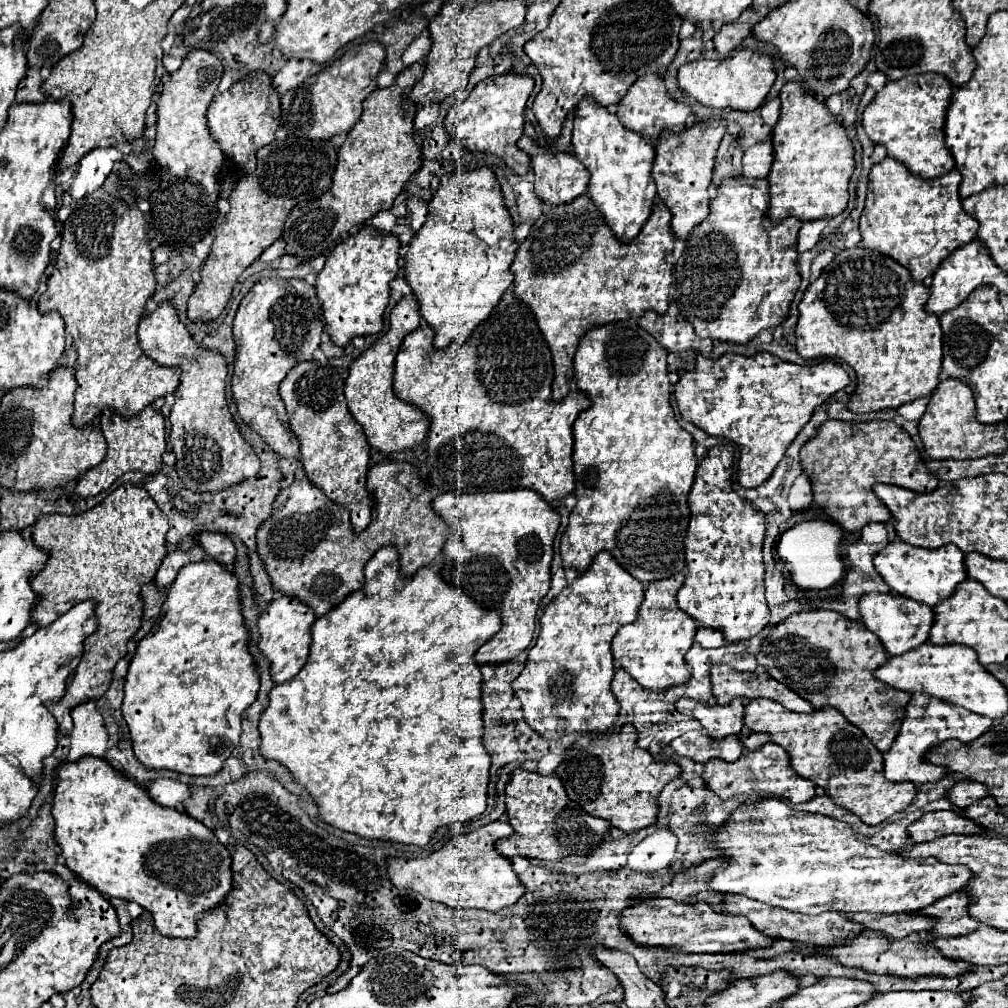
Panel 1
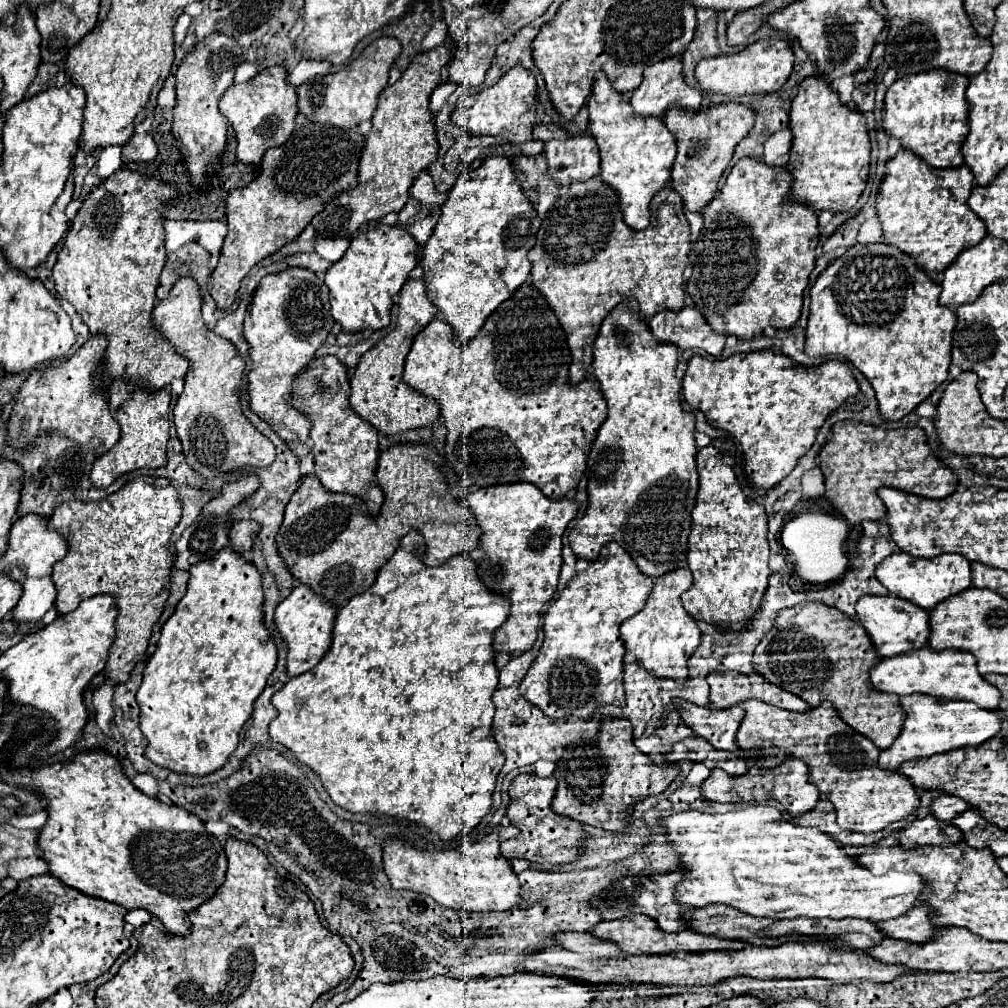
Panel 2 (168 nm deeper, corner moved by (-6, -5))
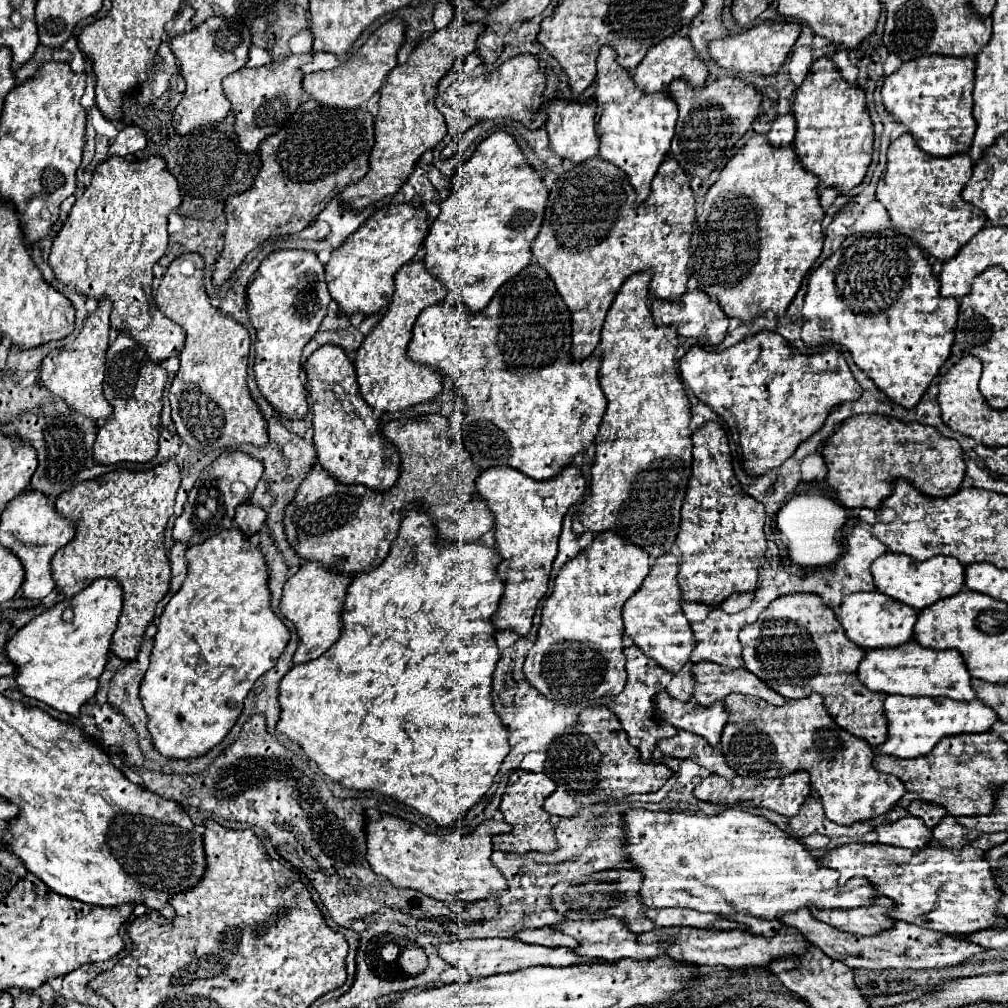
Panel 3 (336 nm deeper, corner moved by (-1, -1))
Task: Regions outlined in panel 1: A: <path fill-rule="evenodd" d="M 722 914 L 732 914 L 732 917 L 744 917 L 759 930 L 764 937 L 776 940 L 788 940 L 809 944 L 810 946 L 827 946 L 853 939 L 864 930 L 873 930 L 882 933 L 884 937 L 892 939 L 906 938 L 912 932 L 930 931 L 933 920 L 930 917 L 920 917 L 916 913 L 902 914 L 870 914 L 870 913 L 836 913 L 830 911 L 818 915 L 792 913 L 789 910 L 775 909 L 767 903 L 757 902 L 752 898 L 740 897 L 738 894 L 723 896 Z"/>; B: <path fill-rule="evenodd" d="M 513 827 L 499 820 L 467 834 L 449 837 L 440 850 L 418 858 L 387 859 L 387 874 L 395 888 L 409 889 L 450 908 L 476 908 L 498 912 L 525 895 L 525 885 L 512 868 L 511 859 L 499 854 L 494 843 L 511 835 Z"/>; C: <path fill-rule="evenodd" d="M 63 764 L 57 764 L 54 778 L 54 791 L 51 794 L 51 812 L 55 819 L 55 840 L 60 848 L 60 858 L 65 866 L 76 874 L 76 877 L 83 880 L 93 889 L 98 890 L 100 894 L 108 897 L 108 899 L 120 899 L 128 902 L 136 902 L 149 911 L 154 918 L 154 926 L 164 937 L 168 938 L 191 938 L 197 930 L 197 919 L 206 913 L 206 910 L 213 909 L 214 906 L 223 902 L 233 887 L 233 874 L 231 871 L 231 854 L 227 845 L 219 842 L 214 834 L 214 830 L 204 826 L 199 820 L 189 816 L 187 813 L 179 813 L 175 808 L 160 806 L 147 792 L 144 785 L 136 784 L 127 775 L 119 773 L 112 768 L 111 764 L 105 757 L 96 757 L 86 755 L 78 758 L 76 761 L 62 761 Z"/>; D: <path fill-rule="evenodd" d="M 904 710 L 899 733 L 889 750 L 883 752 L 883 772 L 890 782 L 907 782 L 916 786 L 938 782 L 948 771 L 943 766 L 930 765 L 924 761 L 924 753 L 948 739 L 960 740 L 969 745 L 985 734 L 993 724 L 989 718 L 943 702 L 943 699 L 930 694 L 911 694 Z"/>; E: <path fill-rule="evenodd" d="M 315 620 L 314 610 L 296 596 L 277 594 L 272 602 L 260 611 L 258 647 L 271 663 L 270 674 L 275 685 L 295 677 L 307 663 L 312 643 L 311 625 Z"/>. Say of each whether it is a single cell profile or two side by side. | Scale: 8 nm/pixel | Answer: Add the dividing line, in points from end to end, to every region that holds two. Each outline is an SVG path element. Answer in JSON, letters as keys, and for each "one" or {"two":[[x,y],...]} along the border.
{"A":{"two":[[846,913],[845,915],[850,920],[857,922],[864,929]]},"B":"one","C":"one","D":"one","E":"one"}

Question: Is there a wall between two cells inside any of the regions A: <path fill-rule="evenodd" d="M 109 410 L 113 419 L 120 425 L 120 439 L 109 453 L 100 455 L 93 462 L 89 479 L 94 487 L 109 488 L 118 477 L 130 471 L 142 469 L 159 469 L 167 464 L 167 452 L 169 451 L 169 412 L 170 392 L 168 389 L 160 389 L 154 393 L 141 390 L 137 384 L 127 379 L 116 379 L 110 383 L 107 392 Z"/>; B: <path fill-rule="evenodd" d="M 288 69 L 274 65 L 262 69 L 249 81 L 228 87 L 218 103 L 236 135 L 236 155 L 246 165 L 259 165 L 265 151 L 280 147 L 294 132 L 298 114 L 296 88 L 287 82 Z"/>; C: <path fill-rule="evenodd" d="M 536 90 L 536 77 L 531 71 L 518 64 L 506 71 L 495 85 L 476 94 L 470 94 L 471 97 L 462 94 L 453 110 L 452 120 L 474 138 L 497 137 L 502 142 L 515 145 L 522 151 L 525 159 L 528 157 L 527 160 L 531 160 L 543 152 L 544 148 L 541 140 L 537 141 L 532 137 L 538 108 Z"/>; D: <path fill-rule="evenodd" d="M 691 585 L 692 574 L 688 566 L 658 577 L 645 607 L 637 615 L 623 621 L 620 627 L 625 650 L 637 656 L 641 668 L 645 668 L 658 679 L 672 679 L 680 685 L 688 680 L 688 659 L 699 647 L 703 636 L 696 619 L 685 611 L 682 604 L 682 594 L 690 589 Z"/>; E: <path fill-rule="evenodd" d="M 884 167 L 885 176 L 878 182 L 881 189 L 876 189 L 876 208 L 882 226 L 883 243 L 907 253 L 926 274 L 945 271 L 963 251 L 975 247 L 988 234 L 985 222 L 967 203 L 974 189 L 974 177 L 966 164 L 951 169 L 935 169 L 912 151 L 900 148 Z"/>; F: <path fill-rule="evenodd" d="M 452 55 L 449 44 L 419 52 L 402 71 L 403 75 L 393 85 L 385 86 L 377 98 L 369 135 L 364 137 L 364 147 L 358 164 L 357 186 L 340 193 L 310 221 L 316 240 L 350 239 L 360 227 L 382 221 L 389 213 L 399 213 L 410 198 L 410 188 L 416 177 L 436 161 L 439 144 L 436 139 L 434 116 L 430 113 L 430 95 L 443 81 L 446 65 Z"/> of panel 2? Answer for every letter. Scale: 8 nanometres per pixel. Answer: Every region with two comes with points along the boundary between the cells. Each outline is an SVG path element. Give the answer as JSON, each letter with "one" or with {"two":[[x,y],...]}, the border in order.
{"A":"one","B":"one","C":"one","D":"one","E":"one","F":"one"}

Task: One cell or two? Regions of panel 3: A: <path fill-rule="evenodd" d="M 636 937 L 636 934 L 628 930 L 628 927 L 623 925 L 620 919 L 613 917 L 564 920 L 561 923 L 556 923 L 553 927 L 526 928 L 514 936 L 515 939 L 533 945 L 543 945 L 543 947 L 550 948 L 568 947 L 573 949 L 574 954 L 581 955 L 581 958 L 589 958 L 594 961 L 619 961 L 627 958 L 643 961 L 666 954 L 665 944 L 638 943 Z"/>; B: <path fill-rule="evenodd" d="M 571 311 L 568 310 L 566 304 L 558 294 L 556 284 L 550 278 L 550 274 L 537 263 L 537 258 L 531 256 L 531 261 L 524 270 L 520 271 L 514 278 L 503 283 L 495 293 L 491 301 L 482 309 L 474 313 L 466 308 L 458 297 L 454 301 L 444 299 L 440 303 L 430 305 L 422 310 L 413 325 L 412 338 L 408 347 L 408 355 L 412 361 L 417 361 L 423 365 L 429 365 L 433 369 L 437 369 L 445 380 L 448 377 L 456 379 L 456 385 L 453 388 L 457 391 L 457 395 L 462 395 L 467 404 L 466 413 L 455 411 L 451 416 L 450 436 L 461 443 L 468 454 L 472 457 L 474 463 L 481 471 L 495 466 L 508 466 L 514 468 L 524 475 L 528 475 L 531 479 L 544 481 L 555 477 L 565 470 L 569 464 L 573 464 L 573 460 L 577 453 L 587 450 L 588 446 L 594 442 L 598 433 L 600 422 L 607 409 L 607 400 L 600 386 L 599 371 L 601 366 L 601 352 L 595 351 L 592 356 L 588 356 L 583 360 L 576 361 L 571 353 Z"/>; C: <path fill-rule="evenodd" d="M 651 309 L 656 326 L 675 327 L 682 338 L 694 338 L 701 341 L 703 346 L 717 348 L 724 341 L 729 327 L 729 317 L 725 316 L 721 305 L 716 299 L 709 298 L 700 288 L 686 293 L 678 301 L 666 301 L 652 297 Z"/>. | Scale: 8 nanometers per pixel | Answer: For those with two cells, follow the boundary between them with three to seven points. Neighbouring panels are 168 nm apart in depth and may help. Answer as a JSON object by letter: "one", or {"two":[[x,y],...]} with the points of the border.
{"A":{"two":[[552,928],[570,935],[575,940],[576,947],[573,950]]},"B":"one","C":"one"}

